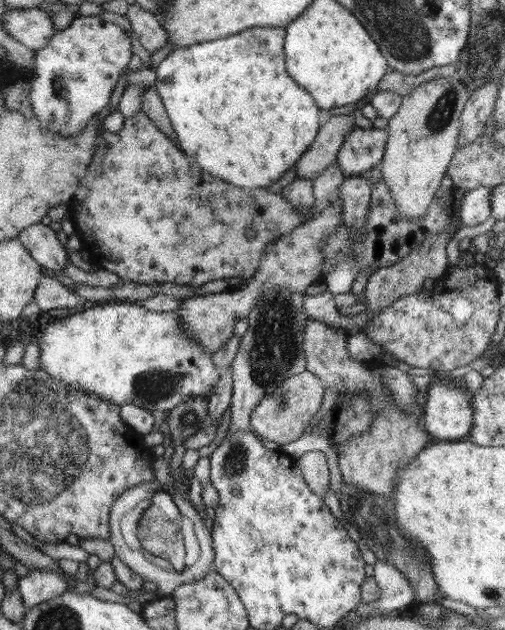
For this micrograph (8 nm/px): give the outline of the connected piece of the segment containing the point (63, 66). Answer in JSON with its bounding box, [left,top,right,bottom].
[28,16,132,137]

